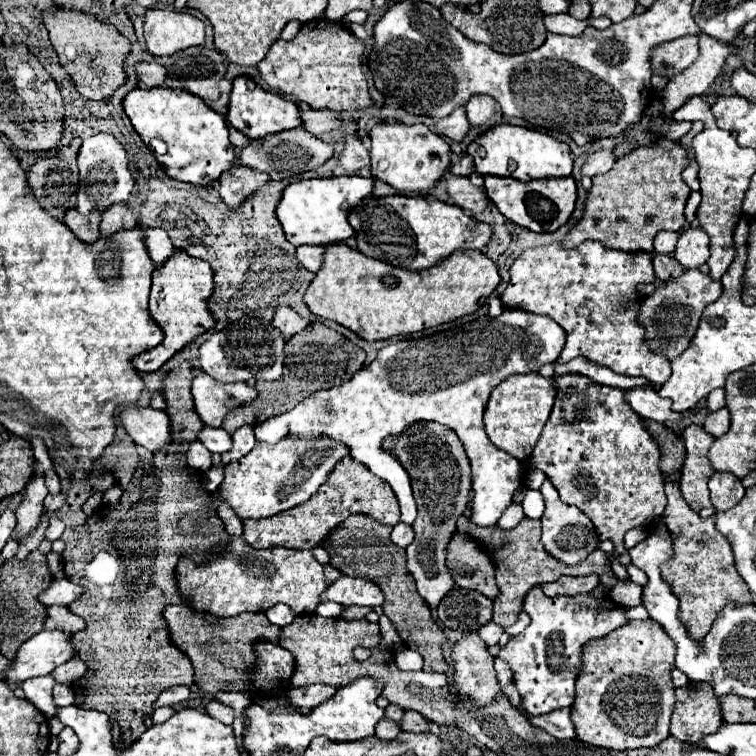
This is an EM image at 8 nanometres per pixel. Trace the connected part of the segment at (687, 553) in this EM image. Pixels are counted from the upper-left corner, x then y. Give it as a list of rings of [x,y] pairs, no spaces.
[[[665,481],[665,495],[667,495],[667,509],[663,513],[665,525],[669,531],[677,537],[675,541],[675,555],[673,561],[663,565],[663,577],[667,577],[671,589],[677,593],[681,611],[679,617],[687,625],[689,635],[693,637],[705,637],[705,633],[711,629],[717,613],[725,603],[737,601],[737,603],[755,603],[755,597],[751,597],[745,581],[735,571],[733,565],[733,553],[729,541],[717,531],[715,527],[715,515],[703,519],[699,517],[683,499],[679,485]]]

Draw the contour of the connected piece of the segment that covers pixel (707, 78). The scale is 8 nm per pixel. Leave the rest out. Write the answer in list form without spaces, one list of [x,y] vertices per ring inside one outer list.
[[[699,35],[699,57],[697,61],[673,77],[663,89],[663,115],[671,115],[679,109],[691,95],[705,95],[715,77],[719,75],[725,57],[735,51],[733,45],[721,45],[721,41],[713,41],[713,37]]]

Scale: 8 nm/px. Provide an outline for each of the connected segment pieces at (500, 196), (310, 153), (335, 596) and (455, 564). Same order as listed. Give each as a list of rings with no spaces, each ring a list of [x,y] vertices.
[[[483,177],[485,193],[497,209],[513,223],[531,231],[557,231],[571,217],[577,201],[577,187],[573,177],[549,177],[533,181],[509,181],[507,177]]]
[[[297,127],[291,131],[281,131],[281,133],[273,133],[261,139],[253,139],[249,141],[247,147],[239,149],[239,161],[241,165],[249,165],[253,169],[265,171],[271,179],[287,179],[287,177],[295,177],[303,171],[315,169],[317,165],[325,163],[329,157],[333,155],[333,147],[321,139],[317,139],[315,135],[307,133],[305,129]]]
[[[343,575],[337,583],[333,583],[329,589],[321,595],[321,602],[335,601],[341,605],[367,605],[375,607],[383,603],[381,589],[361,577],[347,577]]]
[[[459,531],[451,535],[447,543],[447,569],[455,585],[479,591],[489,599],[499,595],[495,583],[495,567],[469,535],[461,535]]]

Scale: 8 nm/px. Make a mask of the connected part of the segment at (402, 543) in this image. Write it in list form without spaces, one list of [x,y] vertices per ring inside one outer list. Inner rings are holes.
[[[397,523],[391,533],[391,541],[399,547],[407,547],[413,541],[413,527],[405,523]]]

